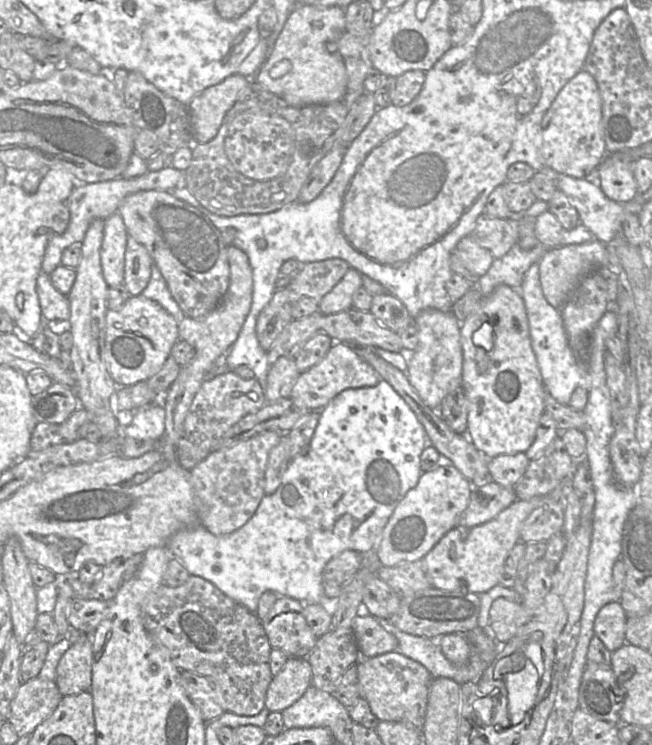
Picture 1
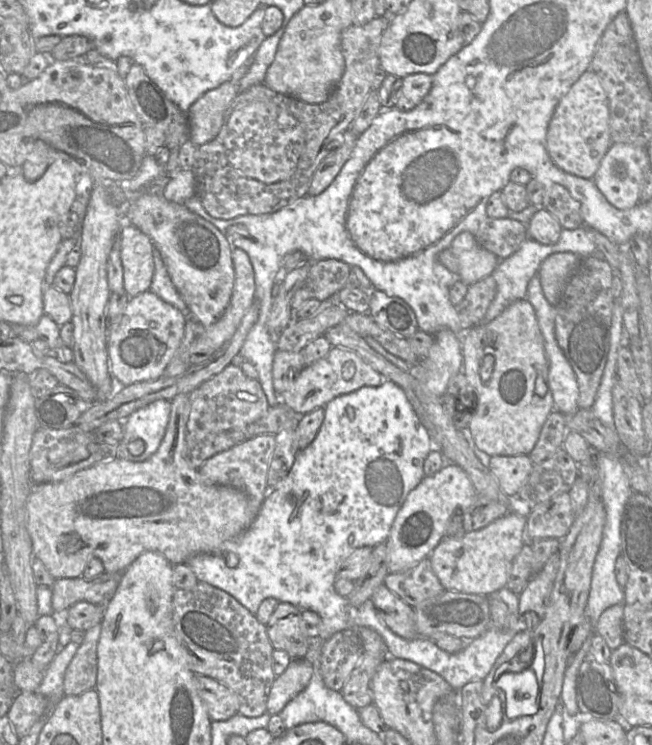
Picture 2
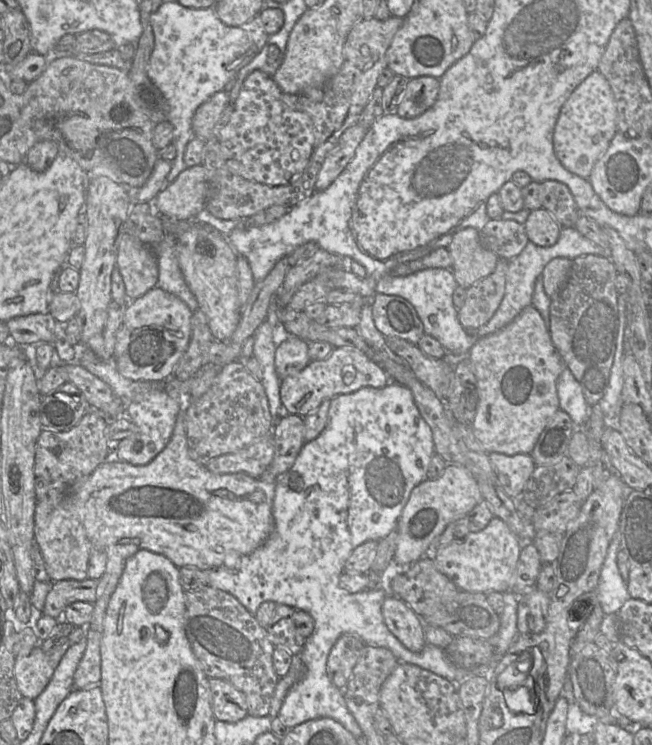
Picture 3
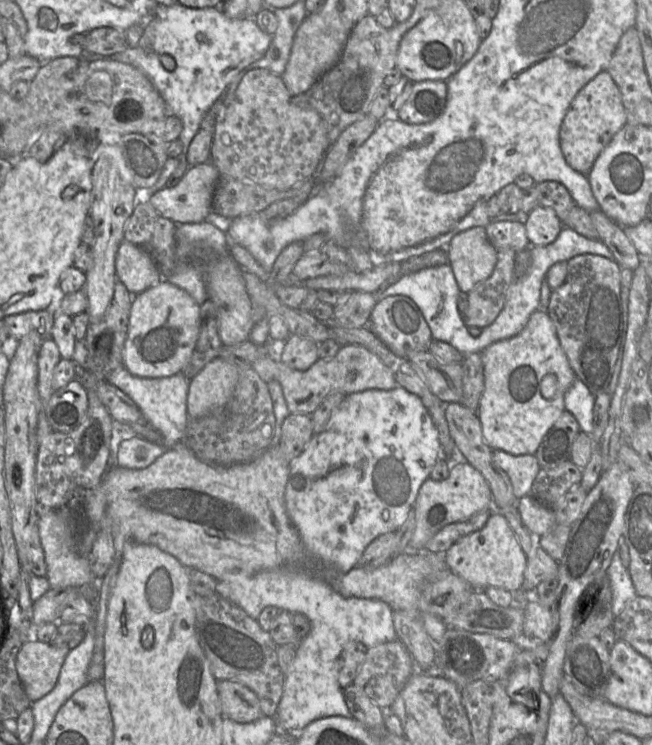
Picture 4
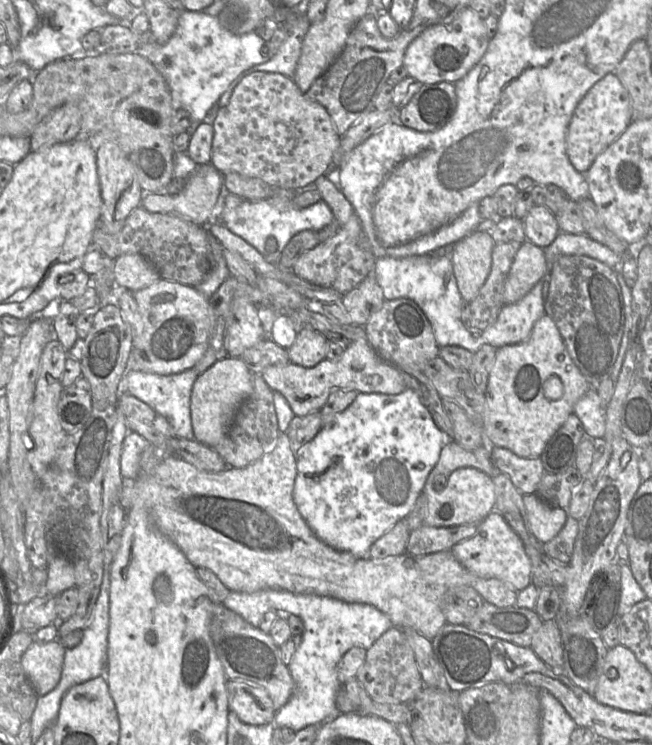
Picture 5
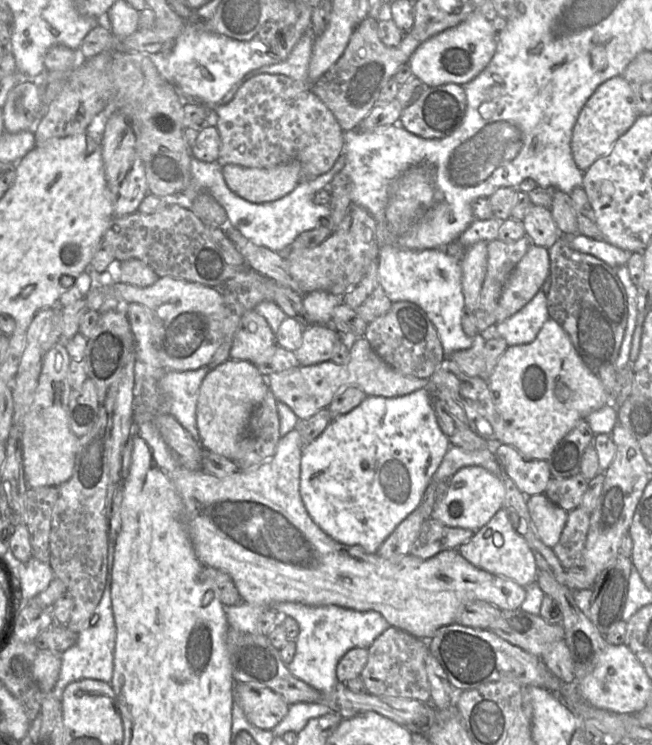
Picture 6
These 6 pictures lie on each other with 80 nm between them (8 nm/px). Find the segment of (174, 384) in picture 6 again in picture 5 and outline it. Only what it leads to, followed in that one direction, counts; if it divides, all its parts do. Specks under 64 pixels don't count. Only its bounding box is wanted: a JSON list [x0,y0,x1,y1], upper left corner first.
[120,369,198,440]

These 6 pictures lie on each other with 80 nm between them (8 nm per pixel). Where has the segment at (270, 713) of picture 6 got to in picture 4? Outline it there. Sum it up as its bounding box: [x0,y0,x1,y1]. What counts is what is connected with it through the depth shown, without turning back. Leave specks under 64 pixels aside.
[217,680,263,723]

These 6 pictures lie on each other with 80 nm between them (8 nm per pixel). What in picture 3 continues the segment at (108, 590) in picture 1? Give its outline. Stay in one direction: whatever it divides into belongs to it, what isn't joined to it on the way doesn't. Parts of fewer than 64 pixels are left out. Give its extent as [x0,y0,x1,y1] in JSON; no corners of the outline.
[41,578,99,619]

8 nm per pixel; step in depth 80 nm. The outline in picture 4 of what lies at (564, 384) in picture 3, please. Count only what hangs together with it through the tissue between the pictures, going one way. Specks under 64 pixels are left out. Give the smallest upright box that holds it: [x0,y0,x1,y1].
[564,377,595,434]

